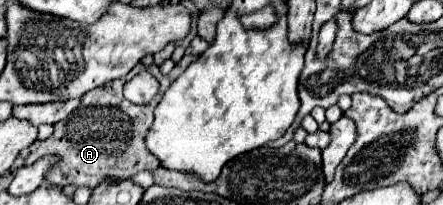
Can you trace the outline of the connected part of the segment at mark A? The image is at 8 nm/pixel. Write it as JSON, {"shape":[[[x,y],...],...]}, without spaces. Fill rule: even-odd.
{"shape":[[[185,54],[175,68],[171,70],[171,74],[161,74],[159,70],[153,70],[155,78],[161,84],[161,92],[153,98],[151,104],[147,106],[137,106],[133,102],[129,102],[123,96],[123,84],[133,78],[137,72],[141,72],[145,66],[139,64],[135,66],[125,78],[117,78],[115,82],[107,82],[95,90],[89,90],[83,96],[83,102],[79,106],[79,110],[75,110],[67,120],[57,122],[55,124],[55,132],[47,138],[47,140],[35,140],[29,146],[29,156],[25,160],[27,166],[31,166],[35,160],[43,158],[45,154],[57,154],[61,158],[61,166],[67,168],[67,182],[51,182],[57,186],[75,186],[75,188],[95,188],[101,180],[111,178],[111,180],[123,180],[123,178],[131,178],[141,170],[155,170],[159,168],[159,160],[147,150],[145,146],[145,134],[151,128],[153,122],[153,110],[159,104],[163,92],[171,86],[171,82],[177,78],[177,70],[179,74],[195,60],[197,56]],[[97,106],[97,126],[95,126],[95,114],[93,108]]]}

